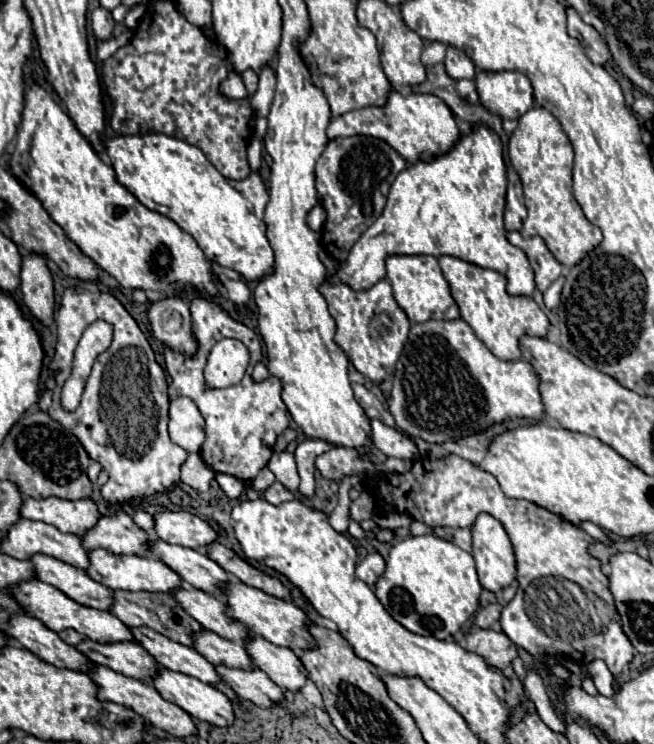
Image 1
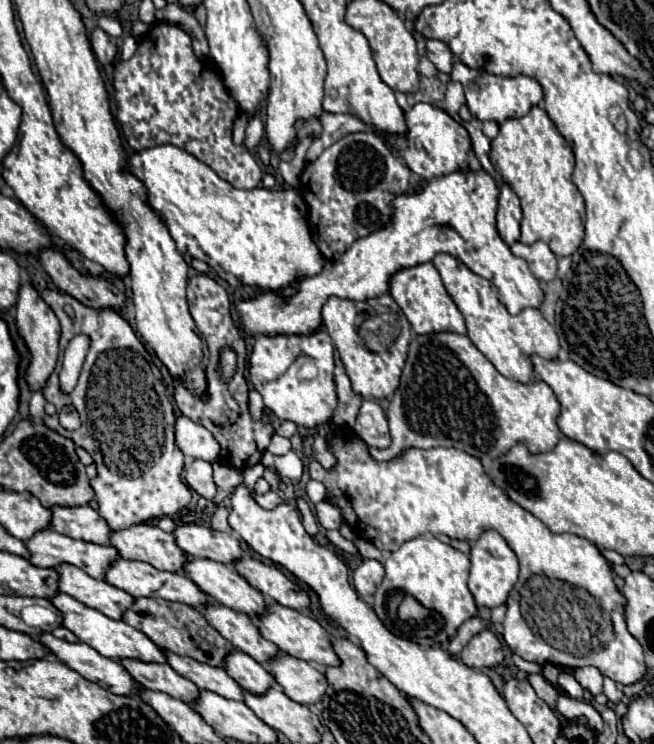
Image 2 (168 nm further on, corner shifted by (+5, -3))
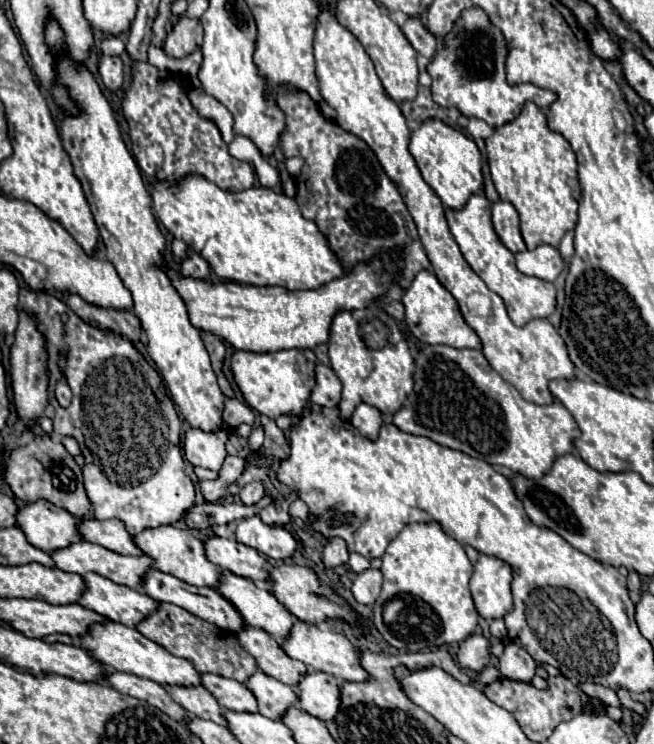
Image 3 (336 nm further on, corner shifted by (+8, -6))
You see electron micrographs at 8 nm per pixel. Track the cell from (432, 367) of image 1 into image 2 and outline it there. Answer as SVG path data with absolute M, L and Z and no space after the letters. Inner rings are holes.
M441 331L431 335L415 335L409 343L407 361L401 373L401 383L391 397L387 419L391 429L391 447L380 450L367 446L369 453L377 461L389 461L405 449L433 449L433 447L455 447L477 459L489 457L495 459L507 453L509 447L523 441L529 445L531 453L549 451L557 445L561 431L555 423L559 415L557 397L547 383L535 379L531 383L519 383L515 379L503 377L493 363L471 343L467 335L459 335L453 331Z

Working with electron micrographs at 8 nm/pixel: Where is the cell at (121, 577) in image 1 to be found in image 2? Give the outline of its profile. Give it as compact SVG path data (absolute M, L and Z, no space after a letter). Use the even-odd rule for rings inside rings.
M115 559L109 569L105 571L105 581L111 583L117 589L127 591L129 595L137 597L161 597L167 601L179 601L193 605L195 609L203 609L207 605L207 595L183 573L171 573L171 571L159 571L151 567L149 563L143 561L125 561L125 559Z

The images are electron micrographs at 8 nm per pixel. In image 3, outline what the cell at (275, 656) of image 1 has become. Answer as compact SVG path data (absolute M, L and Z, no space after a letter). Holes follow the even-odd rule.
M308 672L296 692L300 708L320 720L334 720L340 708L340 680L324 672Z

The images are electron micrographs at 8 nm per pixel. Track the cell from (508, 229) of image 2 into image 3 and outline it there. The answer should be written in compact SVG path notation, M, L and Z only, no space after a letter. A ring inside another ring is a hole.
M496 202L492 204L492 224L500 240L510 252L524 252L526 244L520 236L520 222L518 222L518 212L510 202Z

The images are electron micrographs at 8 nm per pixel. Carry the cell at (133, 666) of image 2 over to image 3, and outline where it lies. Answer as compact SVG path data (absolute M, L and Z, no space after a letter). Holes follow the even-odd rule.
M164 686L172 698L182 704L190 714L204 718L204 720L212 720L220 726L228 726L224 722L224 708L216 702L216 698L204 688L204 686Z

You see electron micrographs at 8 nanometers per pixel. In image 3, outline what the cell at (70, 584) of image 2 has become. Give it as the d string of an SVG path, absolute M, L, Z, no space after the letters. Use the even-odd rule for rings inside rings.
M86 574L86 592L78 604L104 614L106 618L120 622L128 628L134 628L138 622L156 612L160 602L150 598L144 592L138 592L130 586L120 586L100 574Z

